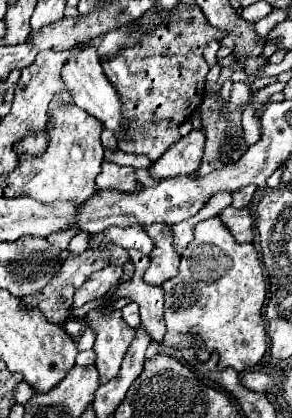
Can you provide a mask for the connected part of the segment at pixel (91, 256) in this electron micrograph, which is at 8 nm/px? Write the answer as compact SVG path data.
M111 245L111 249L87 249L81 255L69 255L61 267L61 273L57 277L51 279L51 283L39 293L39 295L29 295L23 299L23 307L25 309L39 309L43 311L43 315L47 317L47 321L63 325L67 323L69 315L71 315L71 307L73 307L73 293L77 287L81 287L87 277L107 265L115 265L115 263L125 263L129 259L125 249L119 249L119 245Z

